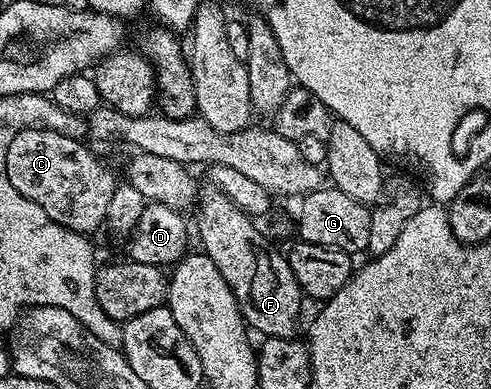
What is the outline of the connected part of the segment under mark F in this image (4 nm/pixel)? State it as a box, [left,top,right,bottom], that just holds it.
[197,191,305,338]

